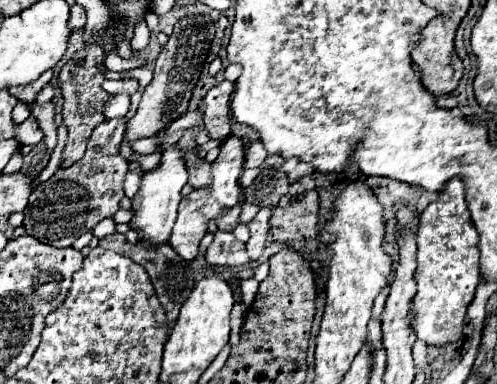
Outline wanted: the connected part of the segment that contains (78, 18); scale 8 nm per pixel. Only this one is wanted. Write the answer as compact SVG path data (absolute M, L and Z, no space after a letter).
M74 4L74 6L70 8L70 30L72 30L72 32L82 30L84 24L86 24L86 12L84 12L82 6Z

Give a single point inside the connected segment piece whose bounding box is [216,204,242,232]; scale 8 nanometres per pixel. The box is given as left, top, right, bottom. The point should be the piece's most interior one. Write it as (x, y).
(229, 219)

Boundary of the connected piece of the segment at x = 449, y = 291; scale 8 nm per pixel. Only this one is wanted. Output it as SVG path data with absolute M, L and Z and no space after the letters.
M456 176L446 182L444 190L420 214L416 230L418 292L412 300L412 330L418 340L434 346L456 342L462 336L462 320L468 304L480 284L478 272L478 232L470 220L470 210L464 196L464 184Z

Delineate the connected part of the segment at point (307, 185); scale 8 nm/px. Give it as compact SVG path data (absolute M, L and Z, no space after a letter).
M304 176L296 182L292 182L288 194L282 196L280 204L274 208L272 218L270 218L270 234L272 234L274 242L296 248L304 256L314 256L320 248L320 240L318 240L318 206L320 206L320 200L318 200L316 184L310 176Z

